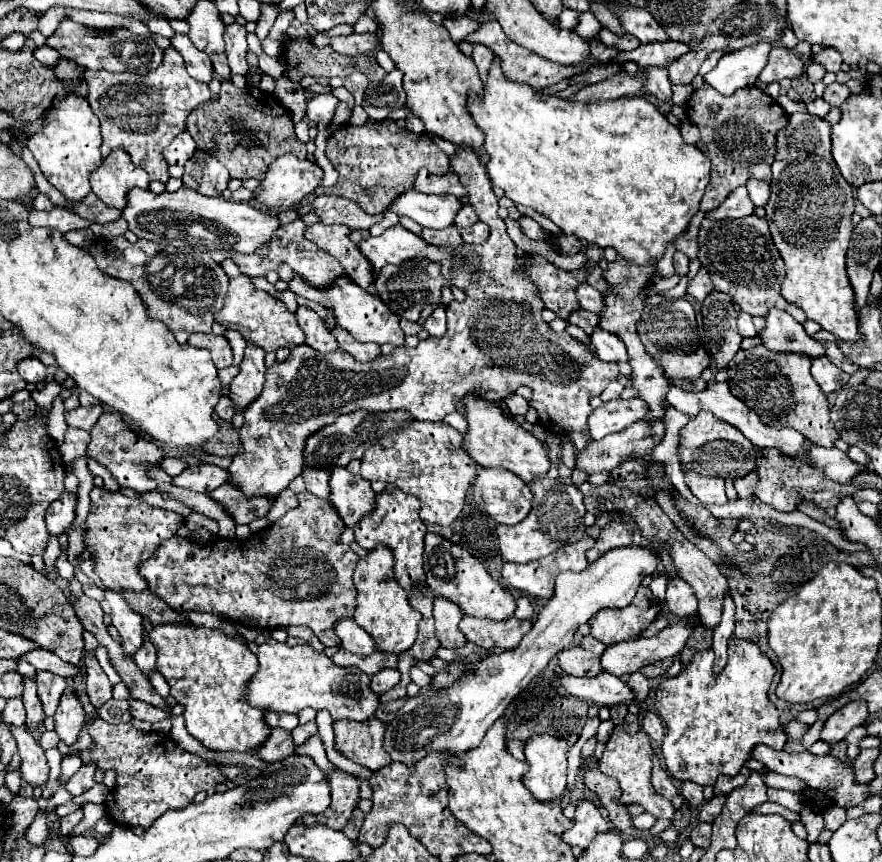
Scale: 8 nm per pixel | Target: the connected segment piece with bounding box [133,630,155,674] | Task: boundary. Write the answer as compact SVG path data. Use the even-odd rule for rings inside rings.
M145 630L145 644L141 646L139 654L133 656L135 664L145 672L149 674L153 668L155 668L155 646L149 642L149 636L147 636L147 630Z

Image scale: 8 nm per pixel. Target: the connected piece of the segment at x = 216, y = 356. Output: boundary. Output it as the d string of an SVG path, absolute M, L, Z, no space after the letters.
M193 334L189 338L189 344L195 348L205 348L211 352L211 360L217 368L227 368L233 362L231 356L231 346L225 336L215 336L215 334Z

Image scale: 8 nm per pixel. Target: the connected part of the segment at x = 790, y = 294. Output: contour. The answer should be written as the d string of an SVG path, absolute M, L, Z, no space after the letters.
M793 114L793 120L789 122L789 126L785 130L781 130L781 134L777 136L777 156L775 156L775 162L773 162L773 180L771 180L771 198L765 206L767 210L767 222L769 222L769 230L771 230L771 236L773 236L773 242L781 254L781 258L785 260L785 266L787 266L787 278L785 278L785 284L781 288L781 294L787 302L799 306L809 320L817 322L823 330L835 334L839 340L845 340L845 342L857 342L857 340L863 340L861 332L859 332L859 312L855 308L855 302L853 302L853 286L849 286L849 276L847 276L847 268L845 268L845 254L847 254L847 246L849 246L849 238L851 238L851 230L853 230L853 224L851 224L851 216L853 216L853 186L849 186L845 182L845 178L841 176L841 172L837 170L833 158L831 158L831 126L817 118L817 116L811 116L811 114Z

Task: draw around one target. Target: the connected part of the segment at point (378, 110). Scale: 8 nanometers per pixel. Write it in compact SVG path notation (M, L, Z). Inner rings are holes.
M401 70L389 72L381 84L369 84L363 98L363 110L371 120L385 120L397 108L405 106L405 90L403 90L403 74Z

